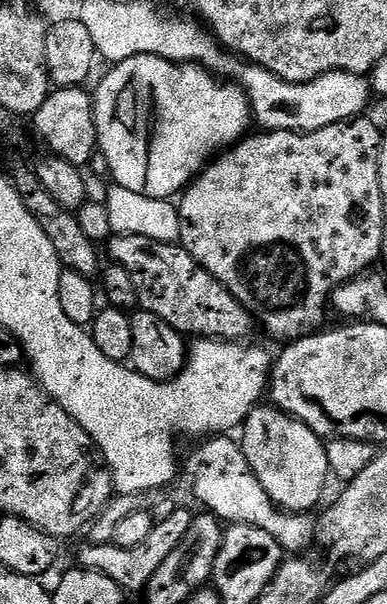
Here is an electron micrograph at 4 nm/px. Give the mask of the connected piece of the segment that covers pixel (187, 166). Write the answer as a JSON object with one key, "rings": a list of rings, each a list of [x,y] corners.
{"rings":[[[139,55],[115,64],[111,70],[94,90],[96,141],[99,154],[104,154],[105,161],[112,166],[111,182],[133,193],[166,200],[179,196],[213,156],[245,138],[248,122],[253,122],[252,105],[243,87],[221,81],[195,63],[174,63],[157,55]]]}

